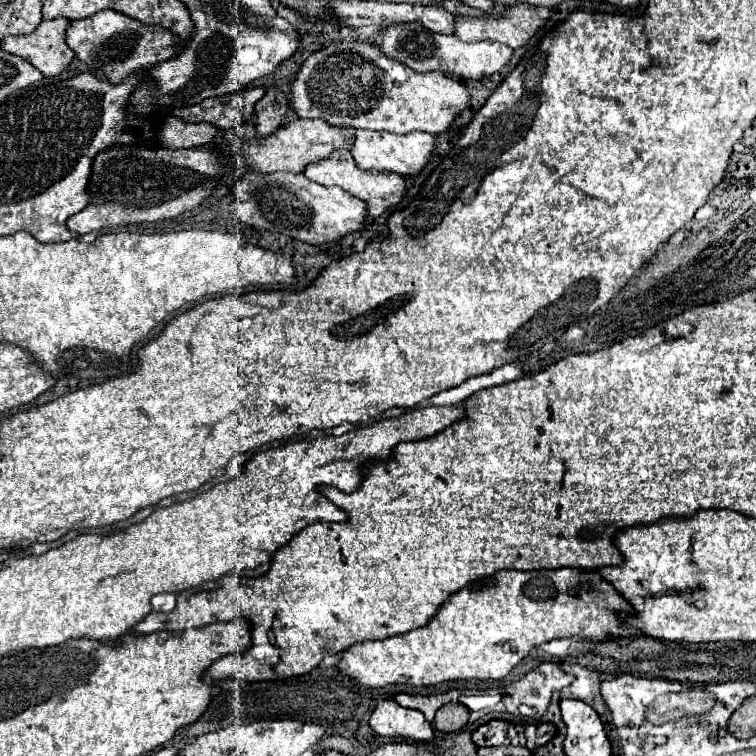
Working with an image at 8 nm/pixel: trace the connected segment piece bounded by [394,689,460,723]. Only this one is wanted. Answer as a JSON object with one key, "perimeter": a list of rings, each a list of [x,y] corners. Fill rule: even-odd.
{"perimeter":[[[452,689],[448,693],[442,693],[442,695],[430,695],[430,697],[422,697],[422,695],[408,695],[408,693],[398,693],[394,695],[394,701],[402,707],[408,707],[408,709],[416,709],[420,713],[424,713],[426,721],[432,723],[434,721],[434,713],[446,705],[446,703],[454,703],[458,701],[460,697],[460,691]]]}

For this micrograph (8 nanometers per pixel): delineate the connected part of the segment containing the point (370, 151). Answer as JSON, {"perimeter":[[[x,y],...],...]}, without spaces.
{"perimeter":[[[356,131],[356,143],[352,155],[360,169],[376,169],[376,171],[390,171],[398,175],[420,175],[424,167],[430,163],[434,155],[434,137],[428,133],[408,133],[408,135],[394,135],[386,131]]]}

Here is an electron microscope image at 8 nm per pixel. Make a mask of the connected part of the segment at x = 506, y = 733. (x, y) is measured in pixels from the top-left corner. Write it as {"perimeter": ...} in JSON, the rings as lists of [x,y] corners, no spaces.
{"perimeter":[[[491,720],[488,724],[487,746],[510,745],[514,735],[514,725],[502,720]]]}

